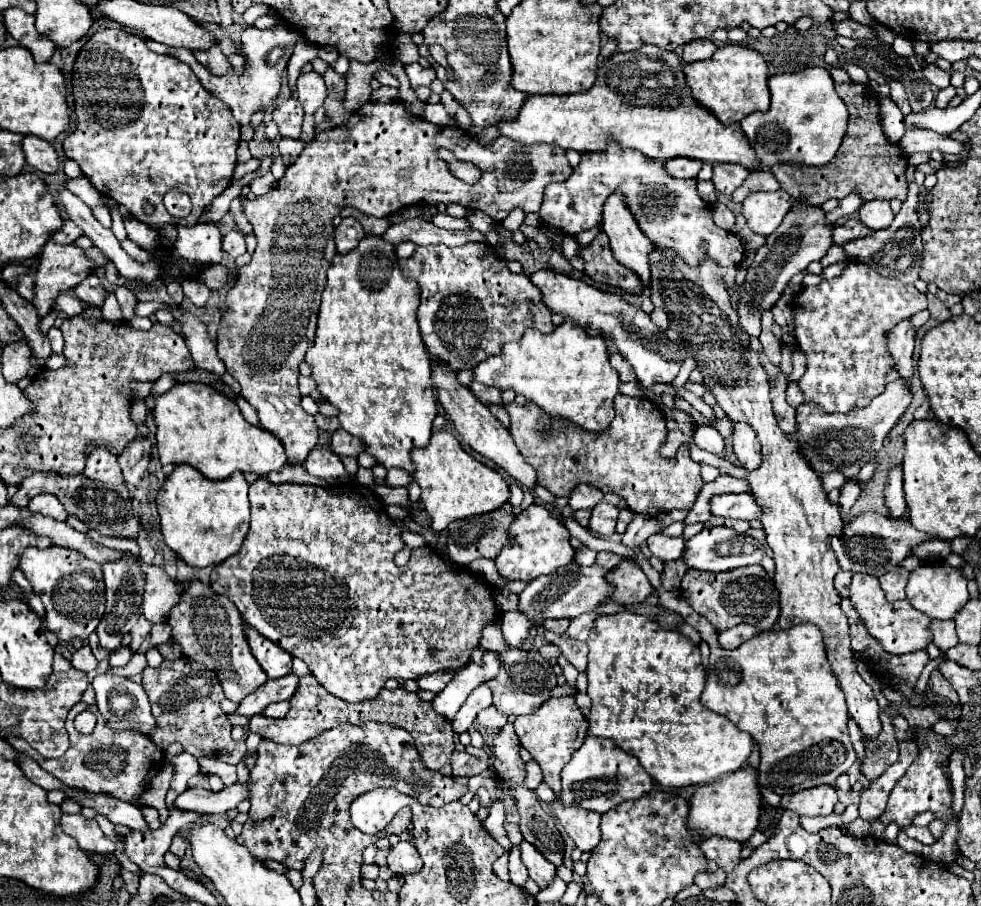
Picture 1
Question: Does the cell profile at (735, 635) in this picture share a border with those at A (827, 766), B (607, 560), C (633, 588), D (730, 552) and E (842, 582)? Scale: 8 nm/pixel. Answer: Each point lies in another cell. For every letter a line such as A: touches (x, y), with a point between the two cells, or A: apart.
A: touches (738, 646)
B: apart
C: apart
D: apart
E: apart

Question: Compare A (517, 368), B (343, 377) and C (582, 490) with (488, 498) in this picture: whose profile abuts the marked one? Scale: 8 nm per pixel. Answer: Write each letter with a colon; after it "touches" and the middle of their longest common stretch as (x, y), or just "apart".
A: apart
B: touches (414, 448)
C: apart

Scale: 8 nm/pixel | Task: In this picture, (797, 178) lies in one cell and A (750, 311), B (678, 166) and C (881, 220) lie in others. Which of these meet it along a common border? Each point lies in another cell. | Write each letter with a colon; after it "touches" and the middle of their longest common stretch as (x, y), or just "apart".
A: touches (809, 203)
B: apart
C: touches (878, 198)

